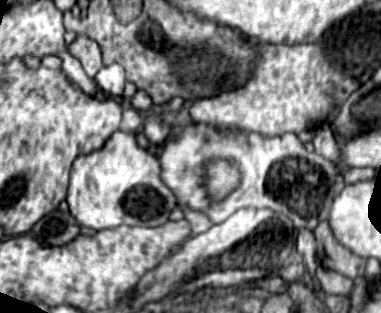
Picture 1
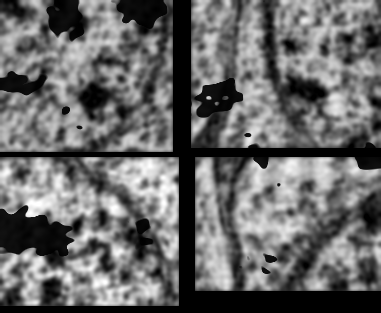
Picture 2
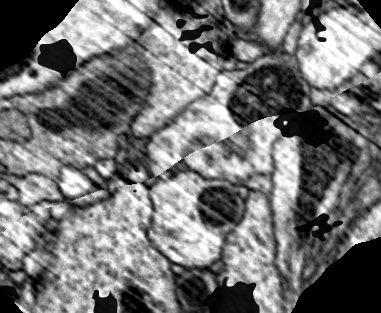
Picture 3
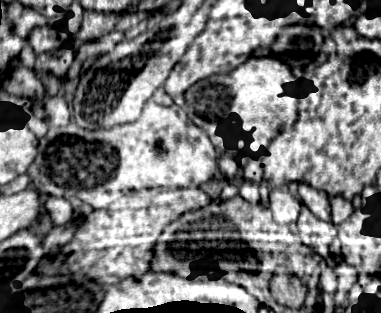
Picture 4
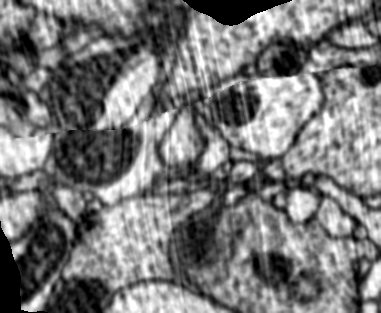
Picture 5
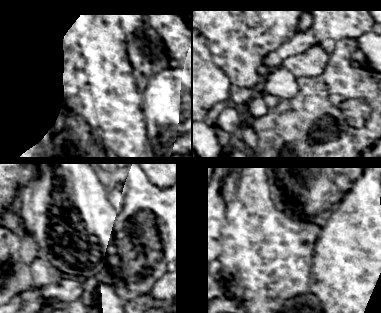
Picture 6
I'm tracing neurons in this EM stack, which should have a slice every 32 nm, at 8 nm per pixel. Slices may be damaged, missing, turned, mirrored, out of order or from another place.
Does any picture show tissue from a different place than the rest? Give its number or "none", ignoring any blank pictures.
2

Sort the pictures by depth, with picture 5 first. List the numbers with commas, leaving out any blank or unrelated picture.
5, 6, 1, 3, 4

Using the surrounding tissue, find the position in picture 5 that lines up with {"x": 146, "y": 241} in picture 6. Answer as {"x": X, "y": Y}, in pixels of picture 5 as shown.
{"x": 106, "y": 161}

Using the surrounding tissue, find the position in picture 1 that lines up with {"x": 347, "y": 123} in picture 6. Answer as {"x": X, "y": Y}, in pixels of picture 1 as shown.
{"x": 140, "y": 13}

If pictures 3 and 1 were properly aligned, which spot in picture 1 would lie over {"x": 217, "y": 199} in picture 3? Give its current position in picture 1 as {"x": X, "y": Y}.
{"x": 149, "y": 200}

